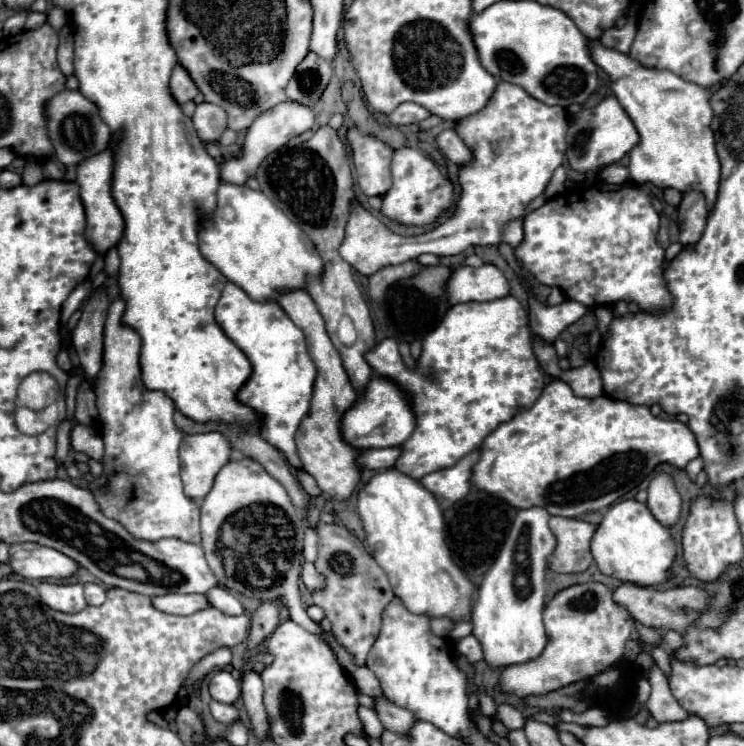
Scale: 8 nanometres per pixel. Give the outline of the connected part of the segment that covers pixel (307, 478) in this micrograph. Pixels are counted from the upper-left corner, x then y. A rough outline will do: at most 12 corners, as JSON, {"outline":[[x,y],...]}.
{"outline":[[297,469],[297,479],[309,495],[321,495],[315,479],[305,469]]}

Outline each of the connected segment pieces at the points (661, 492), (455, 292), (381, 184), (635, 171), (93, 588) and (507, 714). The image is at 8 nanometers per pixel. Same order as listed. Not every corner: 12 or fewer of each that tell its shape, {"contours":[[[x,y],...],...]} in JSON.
{"contours":[[[665,473],[651,481],[647,507],[663,527],[681,519],[681,497]],[[491,263],[457,267],[447,303],[505,297],[505,275]],[[347,133],[365,195],[391,187],[393,149],[375,137]],[[591,41],[641,135],[629,179],[701,191],[719,159],[707,89]],[[85,585],[87,605],[103,605],[105,589],[99,585]],[[499,705],[493,719],[507,729],[523,729],[527,717],[511,705]]]}

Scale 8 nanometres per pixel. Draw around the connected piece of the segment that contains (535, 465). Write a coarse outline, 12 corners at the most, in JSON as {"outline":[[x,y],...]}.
{"outline":[[551,381],[483,441],[481,491],[557,517],[611,507],[687,425]]}

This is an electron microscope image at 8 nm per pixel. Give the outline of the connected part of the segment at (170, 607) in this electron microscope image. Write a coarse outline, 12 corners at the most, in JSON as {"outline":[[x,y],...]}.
{"outline":[[161,595],[153,607],[171,615],[191,615],[209,607],[205,595]]}

